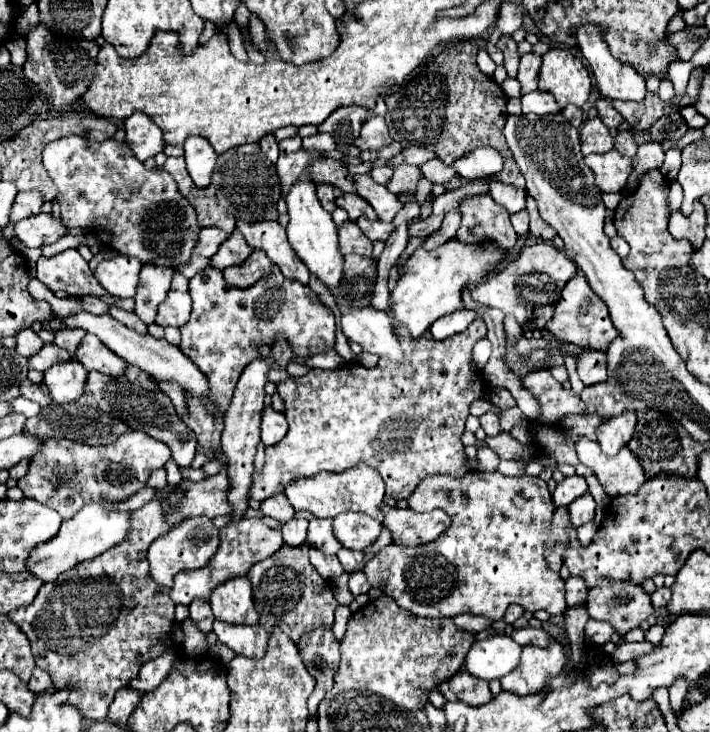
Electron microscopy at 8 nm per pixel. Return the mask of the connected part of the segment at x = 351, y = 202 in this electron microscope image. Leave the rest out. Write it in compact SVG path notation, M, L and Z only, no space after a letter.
M345 193L345 195L335 199L335 205L343 207L349 213L351 221L355 221L361 215L361 203L363 203L363 199L359 195L355 195L355 193Z

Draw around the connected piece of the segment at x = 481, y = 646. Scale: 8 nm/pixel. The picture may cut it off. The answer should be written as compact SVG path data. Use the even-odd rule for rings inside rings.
M491 635L477 639L465 661L467 671L479 679L493 681L511 673L521 659L521 645L515 643L509 635Z

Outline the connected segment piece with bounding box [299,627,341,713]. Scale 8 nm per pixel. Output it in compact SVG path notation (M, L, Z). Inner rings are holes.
M317 627L309 633L303 633L299 639L299 655L307 671L317 679L317 685L309 697L309 713L317 713L317 705L333 687L333 675L339 669L341 651L333 629Z

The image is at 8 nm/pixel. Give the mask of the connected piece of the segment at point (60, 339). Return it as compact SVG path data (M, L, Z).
M59 329L57 333L55 333L55 345L57 347L61 347L61 349L67 349L69 353L75 353L75 349L77 349L77 345L79 345L79 341L81 341L81 337L85 335L85 331L83 329Z

